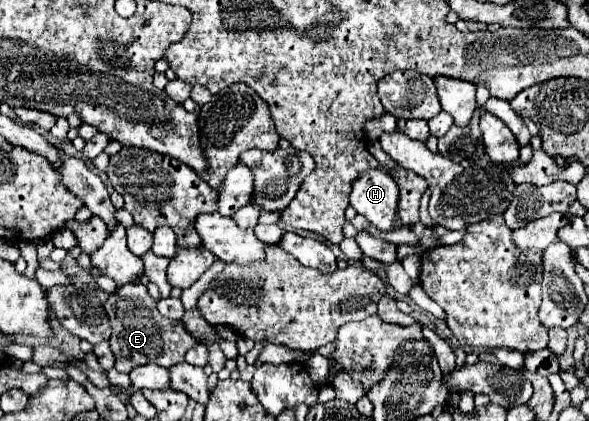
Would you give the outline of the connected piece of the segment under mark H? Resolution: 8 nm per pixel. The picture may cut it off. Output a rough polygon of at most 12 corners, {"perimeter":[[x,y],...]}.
{"perimeter":[[362,172],[350,206],[390,232],[398,186],[388,172]]}

